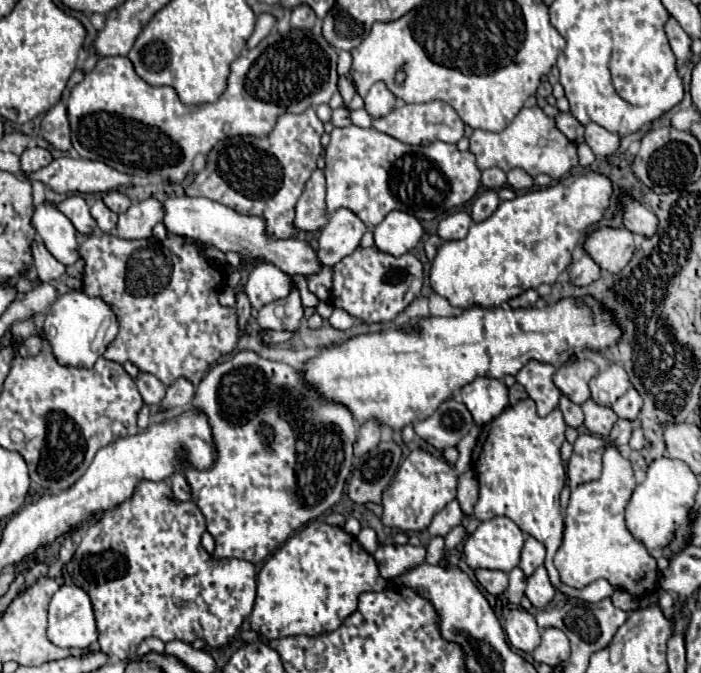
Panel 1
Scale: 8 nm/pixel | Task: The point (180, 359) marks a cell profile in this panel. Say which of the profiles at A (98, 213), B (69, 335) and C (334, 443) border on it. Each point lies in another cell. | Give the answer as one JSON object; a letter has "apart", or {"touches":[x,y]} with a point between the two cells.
{"A":{"touches":[105,233]},"B":{"touches":[114,313]},"C":{"touches":[213,365]}}

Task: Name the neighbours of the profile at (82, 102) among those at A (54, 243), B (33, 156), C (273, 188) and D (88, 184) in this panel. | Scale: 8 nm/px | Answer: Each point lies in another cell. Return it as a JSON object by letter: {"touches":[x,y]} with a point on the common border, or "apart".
{"A":"apart","B":"apart","C":{"touches":[263,135]},"D":{"touches":[104,163]}}

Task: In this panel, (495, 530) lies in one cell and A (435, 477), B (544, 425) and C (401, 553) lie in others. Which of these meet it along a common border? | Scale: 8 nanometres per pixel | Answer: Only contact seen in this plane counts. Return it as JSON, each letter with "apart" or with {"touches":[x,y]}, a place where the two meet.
{"A":"apart","B":{"touches":[510,519]},"C":"apart"}

